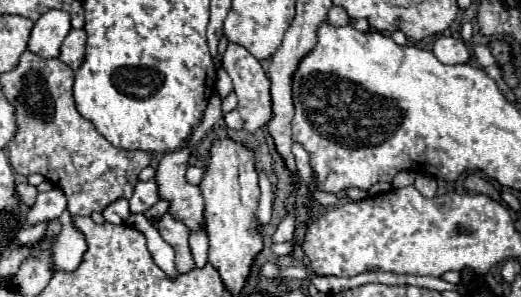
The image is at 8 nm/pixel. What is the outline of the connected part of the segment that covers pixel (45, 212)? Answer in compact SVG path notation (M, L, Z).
M59 187L47 191L47 193L39 193L33 209L29 211L27 219L23 221L23 227L35 225L35 223L39 223L39 221L43 221L43 219L45 219L45 221L47 221L47 219L55 219L55 217L59 217L65 209L67 209L67 197L65 197L65 193L63 193Z

